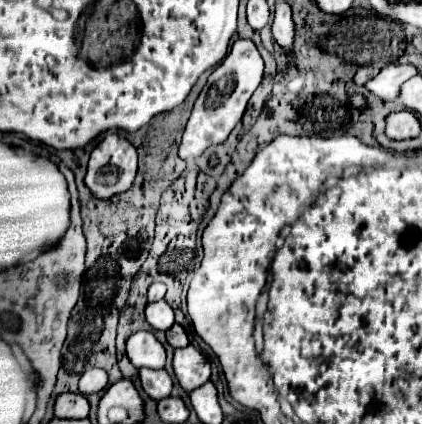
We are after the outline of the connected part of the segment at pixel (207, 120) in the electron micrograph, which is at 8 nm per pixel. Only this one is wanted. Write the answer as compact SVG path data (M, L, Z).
M248 39L234 41L230 53L210 73L208 83L204 85L202 93L198 95L198 99L194 103L192 115L190 115L186 129L182 133L182 143L180 143L180 157L182 159L196 159L208 147L220 145L228 139L230 131L240 123L248 99L252 97L252 93L260 85L262 71L264 71L264 61L262 61L256 45Z

